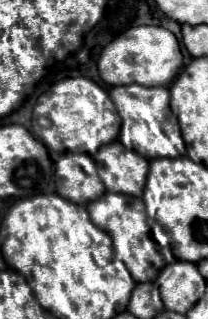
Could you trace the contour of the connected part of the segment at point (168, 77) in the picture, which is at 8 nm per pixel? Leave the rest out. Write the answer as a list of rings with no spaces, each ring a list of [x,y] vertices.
[[[153,25],[131,27],[123,35],[115,37],[99,57],[99,75],[107,85],[129,85],[139,83],[145,87],[169,87],[183,65],[183,55],[177,37]]]

